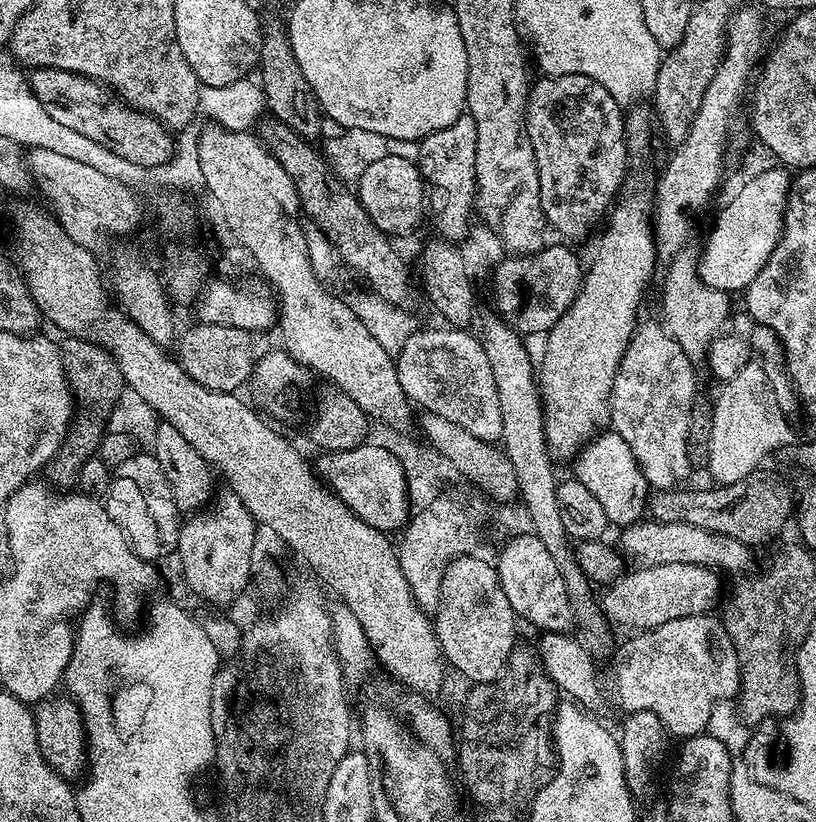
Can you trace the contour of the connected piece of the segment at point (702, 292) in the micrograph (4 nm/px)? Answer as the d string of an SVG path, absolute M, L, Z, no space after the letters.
M681 250L673 256L667 268L664 289L660 292L660 304L664 307L663 323L670 335L678 342L678 346L682 346L682 350L693 362L703 361L708 355L711 340L729 320L729 293L714 290L714 286L706 286L706 282L702 282L697 257L691 256L688 250Z

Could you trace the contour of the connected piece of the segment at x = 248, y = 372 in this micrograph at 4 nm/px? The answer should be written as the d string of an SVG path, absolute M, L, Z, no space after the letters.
M195 323L179 335L176 352L183 369L199 385L222 393L236 392L251 379L256 353L252 346L253 335L238 327L218 323Z

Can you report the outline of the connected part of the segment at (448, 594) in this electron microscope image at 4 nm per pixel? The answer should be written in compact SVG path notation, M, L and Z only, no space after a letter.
M476 554L460 556L455 560L452 560L445 567L445 573L442 574L440 601L434 611L434 627L444 659L449 665L451 665L451 667L453 664L453 666L456 667L466 679L468 679L468 682L471 682L472 684L495 684L496 680L508 666L508 659L510 658L512 649L517 647L518 640L516 640L516 624L518 625L518 617L514 609L510 606L510 602L506 598L506 590L502 590L500 579L498 578L495 567L493 567L489 561L487 564L486 561L479 560L477 556L478 555Z

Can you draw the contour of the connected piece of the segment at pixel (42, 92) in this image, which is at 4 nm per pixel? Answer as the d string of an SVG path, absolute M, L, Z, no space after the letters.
M33 68L27 73L26 79L33 96L44 107L46 114L50 114L50 118L54 118L54 122L59 122L60 125L66 126L70 130L78 130L78 134L86 134L86 138L94 138L99 144L111 146L115 152L144 168L153 168L164 164L172 156L174 136L169 129L164 127L162 121L156 120L148 112L139 112L137 108L131 108L99 80L92 80L89 76L57 68Z

